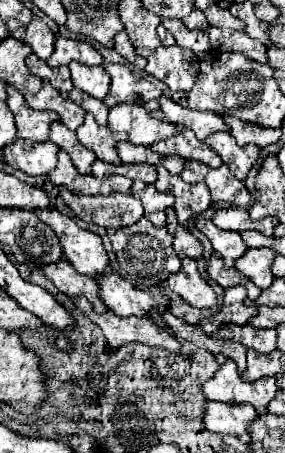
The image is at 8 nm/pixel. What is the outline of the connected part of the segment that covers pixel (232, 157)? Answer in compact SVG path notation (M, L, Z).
M218 131L216 135L210 135L208 139L204 139L204 143L222 157L222 161L228 165L232 175L236 179L240 179L240 181L246 179L250 167L256 163L258 153L260 153L260 149L256 145L252 145L252 143L240 147L232 139L230 131Z

